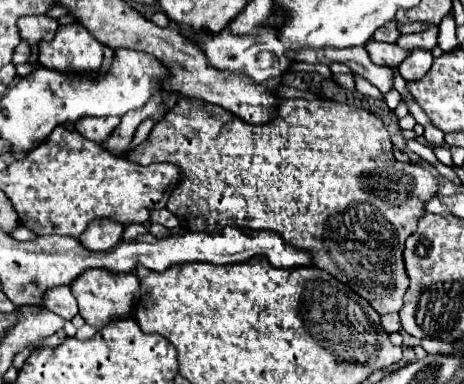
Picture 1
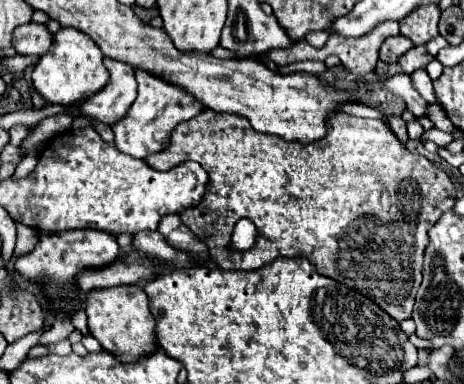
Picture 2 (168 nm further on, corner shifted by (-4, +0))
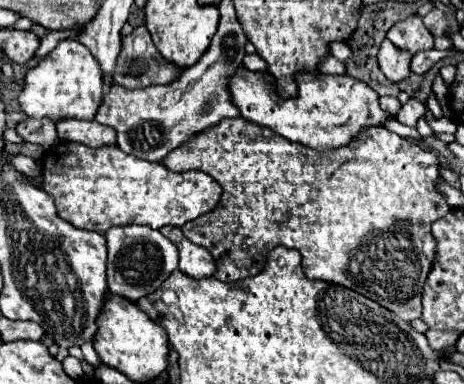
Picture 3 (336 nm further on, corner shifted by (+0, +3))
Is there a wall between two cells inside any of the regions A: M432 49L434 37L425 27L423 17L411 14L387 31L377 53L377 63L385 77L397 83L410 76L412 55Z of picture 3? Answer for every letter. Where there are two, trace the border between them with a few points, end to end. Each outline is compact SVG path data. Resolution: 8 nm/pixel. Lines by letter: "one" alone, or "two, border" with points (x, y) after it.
A: two, border (386, 36), (398, 47), (406, 49), (411, 55)

